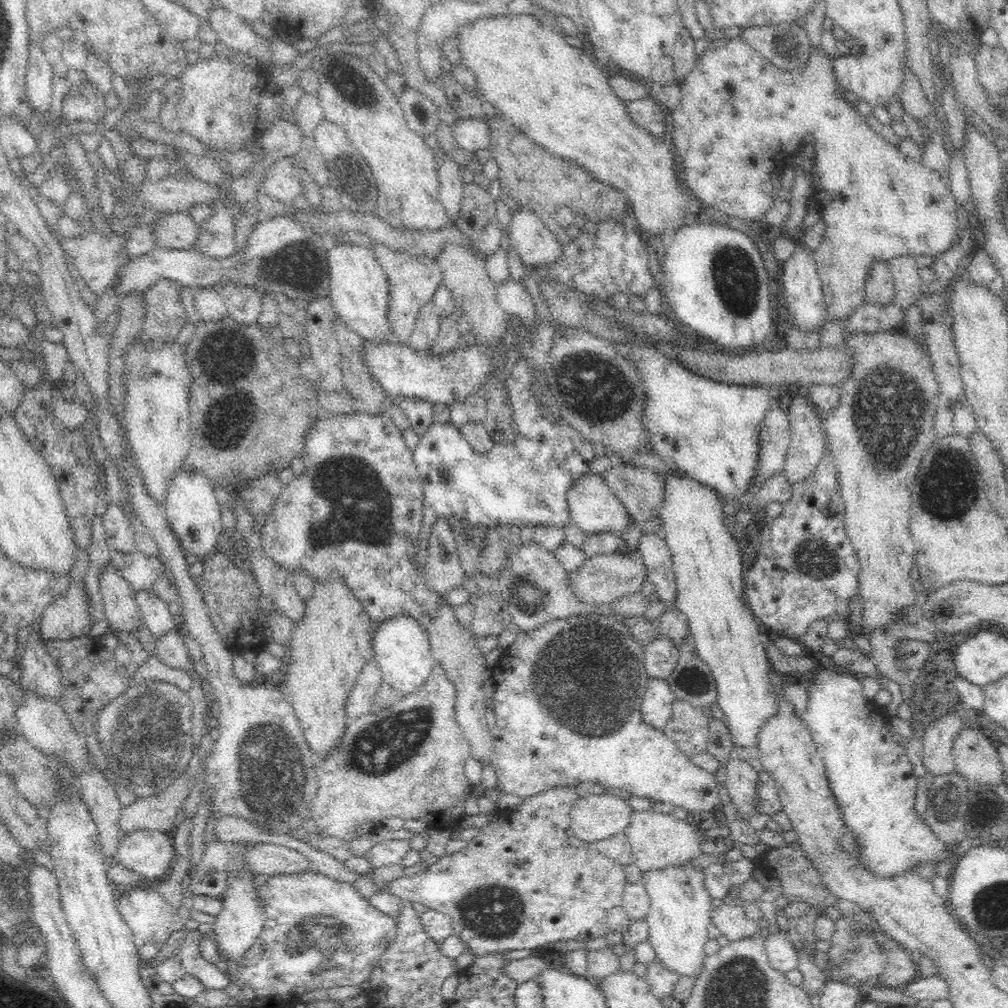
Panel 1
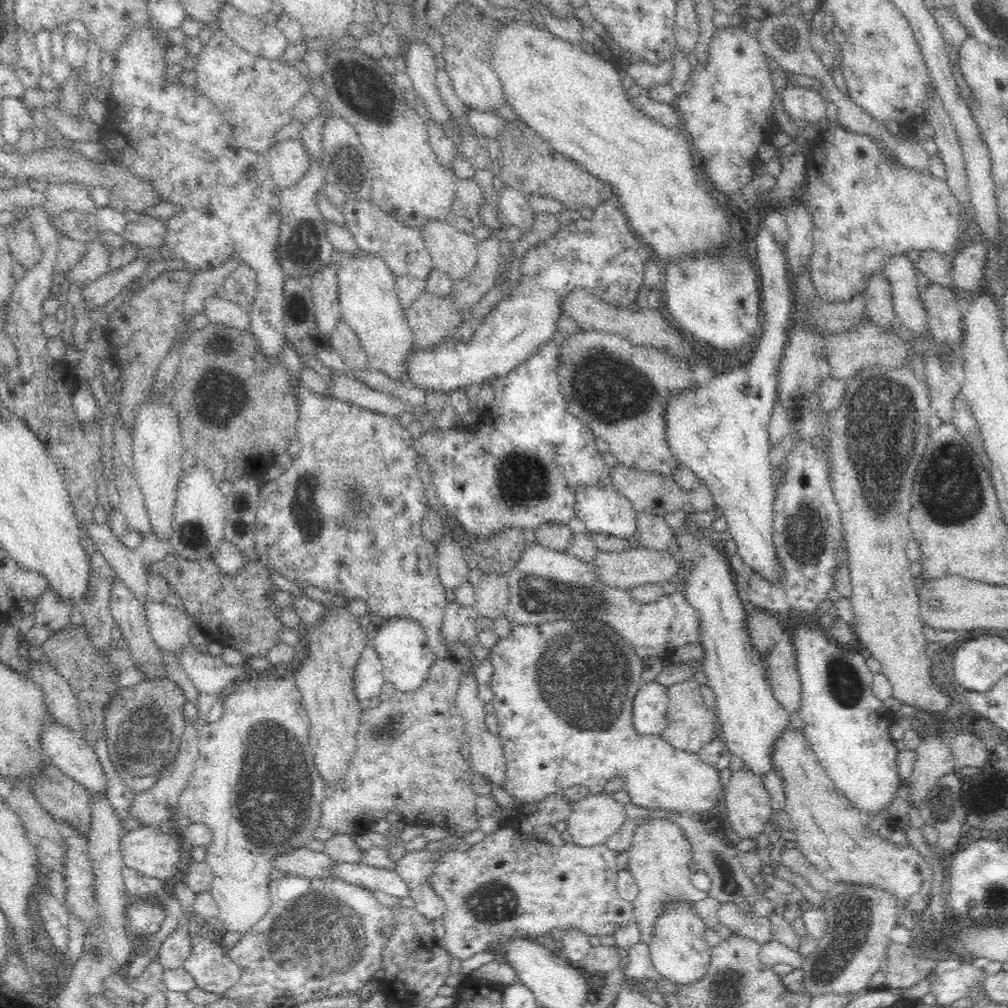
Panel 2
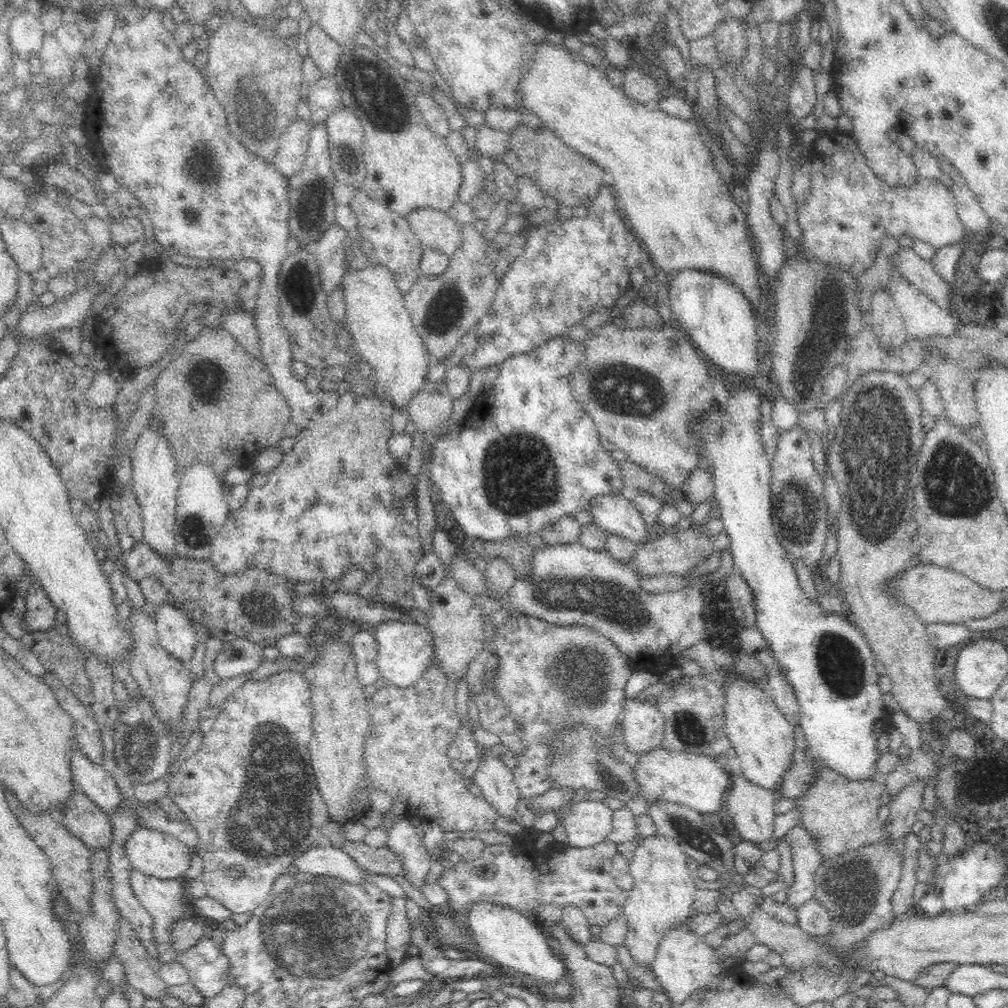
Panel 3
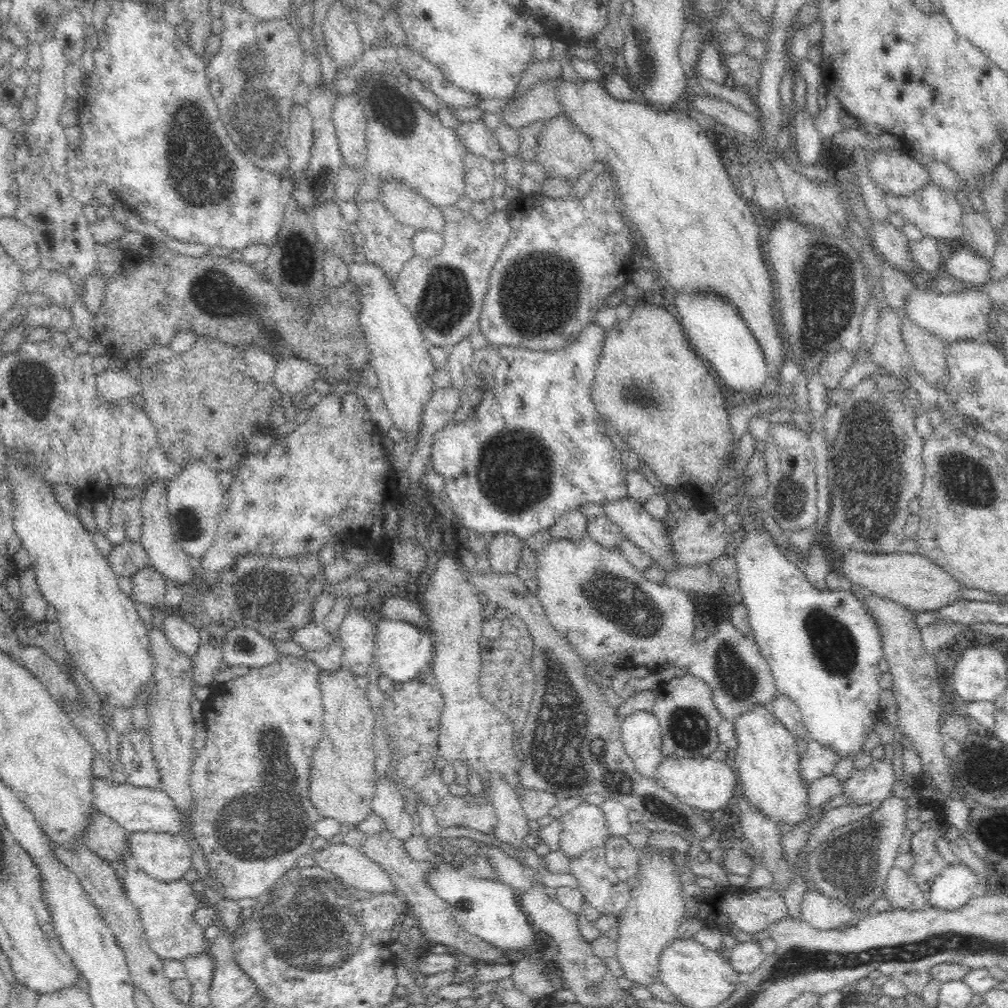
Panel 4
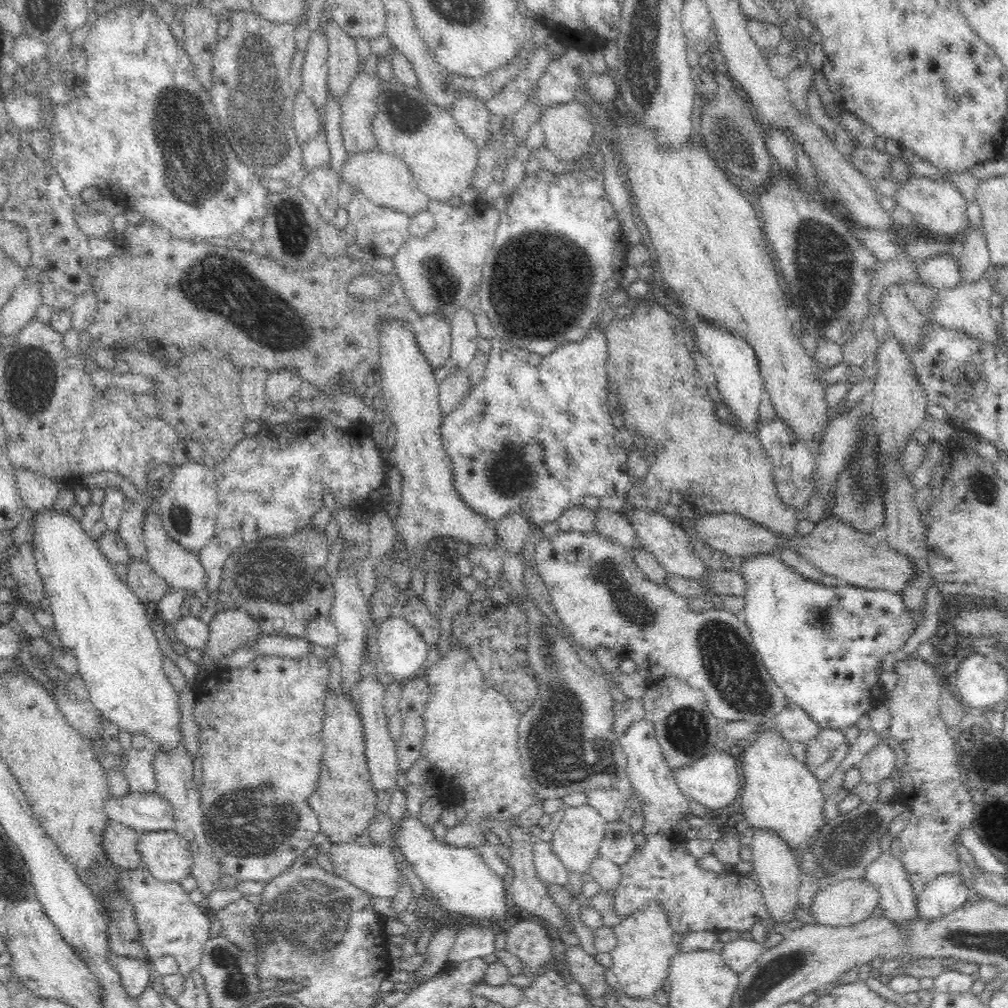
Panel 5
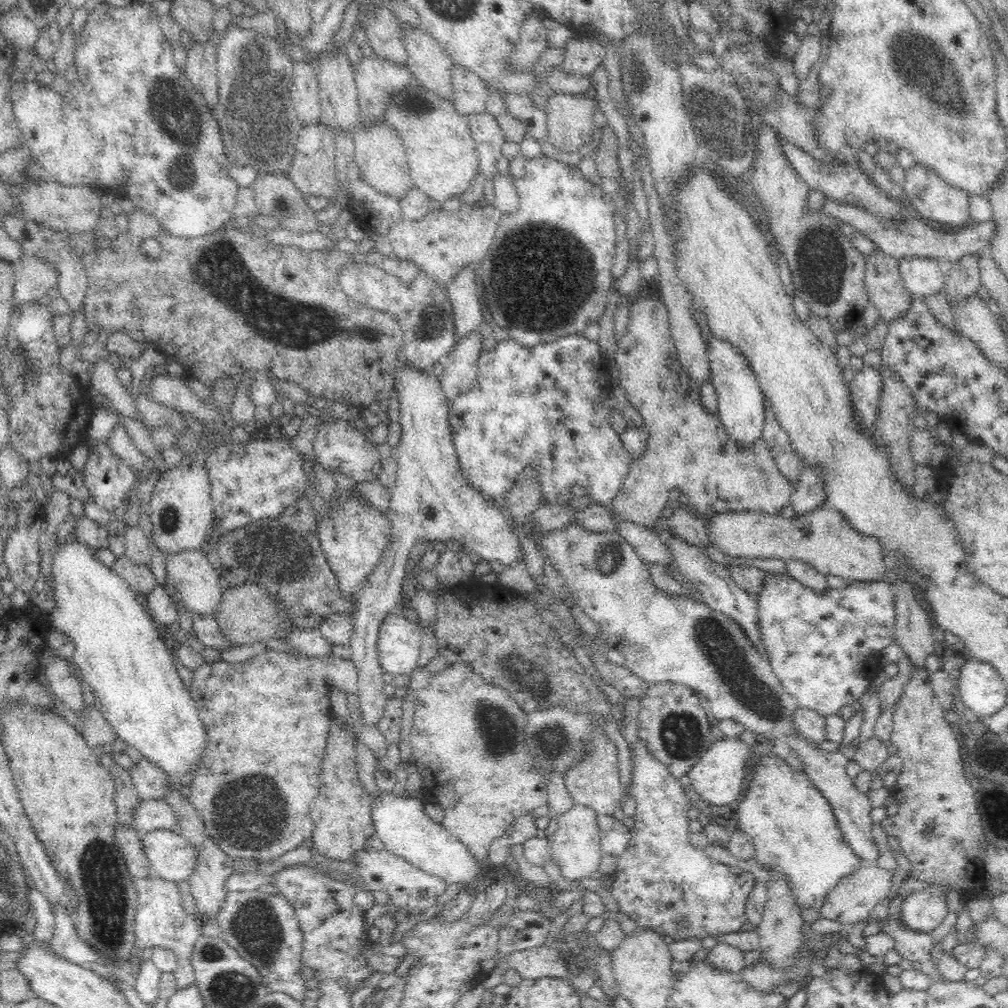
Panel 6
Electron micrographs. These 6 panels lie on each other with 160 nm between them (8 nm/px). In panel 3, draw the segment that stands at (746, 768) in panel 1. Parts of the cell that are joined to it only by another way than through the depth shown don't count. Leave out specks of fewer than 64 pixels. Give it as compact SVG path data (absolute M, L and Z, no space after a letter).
M742 774L732 777L724 805L743 841L763 845L773 839L775 800L773 790L750 782Z

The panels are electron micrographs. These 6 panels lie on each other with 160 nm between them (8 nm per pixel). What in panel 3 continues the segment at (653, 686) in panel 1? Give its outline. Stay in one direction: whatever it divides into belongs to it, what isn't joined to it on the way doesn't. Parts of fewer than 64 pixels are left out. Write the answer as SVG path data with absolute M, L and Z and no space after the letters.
M636 696L625 702L621 714L621 727L627 750L625 760L634 764L638 754L661 746L665 732L665 718L656 702L648 702Z

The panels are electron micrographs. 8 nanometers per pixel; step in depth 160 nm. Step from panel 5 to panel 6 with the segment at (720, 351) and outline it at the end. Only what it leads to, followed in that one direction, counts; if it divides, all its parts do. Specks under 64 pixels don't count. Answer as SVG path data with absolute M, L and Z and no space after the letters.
M710 336L706 352L711 372L710 381L718 397L717 416L728 436L740 446L750 446L761 438L765 423L765 396L748 359L733 344Z

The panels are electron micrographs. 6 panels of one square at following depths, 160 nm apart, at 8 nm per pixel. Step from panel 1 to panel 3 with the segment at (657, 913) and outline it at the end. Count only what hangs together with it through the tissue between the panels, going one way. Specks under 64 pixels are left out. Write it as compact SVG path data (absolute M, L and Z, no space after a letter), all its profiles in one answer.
M688 916L684 922L678 922L676 926L666 930L651 963L653 974L676 1005L684 1002L696 990L704 990L720 984L720 965L716 960L715 949L706 944L705 937L698 936L689 927L690 919L691 917Z

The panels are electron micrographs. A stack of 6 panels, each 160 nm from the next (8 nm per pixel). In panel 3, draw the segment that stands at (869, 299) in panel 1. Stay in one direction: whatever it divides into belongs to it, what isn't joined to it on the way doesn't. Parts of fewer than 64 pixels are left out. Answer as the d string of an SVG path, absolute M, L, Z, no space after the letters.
M876 288L872 292L866 316L885 350L894 350L909 339L904 321L886 288Z

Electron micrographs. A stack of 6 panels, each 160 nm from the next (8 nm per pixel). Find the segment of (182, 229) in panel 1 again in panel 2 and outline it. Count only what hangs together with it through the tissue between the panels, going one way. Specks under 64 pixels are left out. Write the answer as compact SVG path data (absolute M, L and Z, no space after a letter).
M142 214L139 215L139 221L127 223L122 236L126 241L135 242L142 249L147 249L164 246L168 233L167 221L163 218Z

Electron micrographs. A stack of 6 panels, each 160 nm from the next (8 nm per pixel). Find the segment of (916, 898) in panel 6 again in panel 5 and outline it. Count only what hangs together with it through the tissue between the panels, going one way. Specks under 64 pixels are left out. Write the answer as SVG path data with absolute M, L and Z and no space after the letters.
M959 871L940 874L937 883L929 886L927 892L921 895L924 901L918 905L918 916L934 920L934 918L940 918L943 915L951 914L959 910L971 895L971 889L966 886Z

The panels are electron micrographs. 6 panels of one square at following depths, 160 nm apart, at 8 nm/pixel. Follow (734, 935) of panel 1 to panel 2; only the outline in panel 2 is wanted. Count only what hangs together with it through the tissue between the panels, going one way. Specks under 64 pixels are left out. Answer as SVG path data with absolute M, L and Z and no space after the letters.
M721 903L717 916L719 923L726 926L732 935L742 936L760 944L772 940L772 929L768 914L758 916L743 910L736 903Z

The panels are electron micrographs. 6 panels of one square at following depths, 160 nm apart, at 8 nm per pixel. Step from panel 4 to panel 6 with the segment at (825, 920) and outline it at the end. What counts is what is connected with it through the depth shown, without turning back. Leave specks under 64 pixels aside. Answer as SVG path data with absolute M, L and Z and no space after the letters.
M858 867L852 874L845 876L828 894L826 900L822 902L822 906L816 910L820 913L820 918L827 918L840 922L848 928L862 920L866 920L871 916L875 908L884 902L884 898L888 899L888 892L892 887L893 875L882 869L876 867Z

